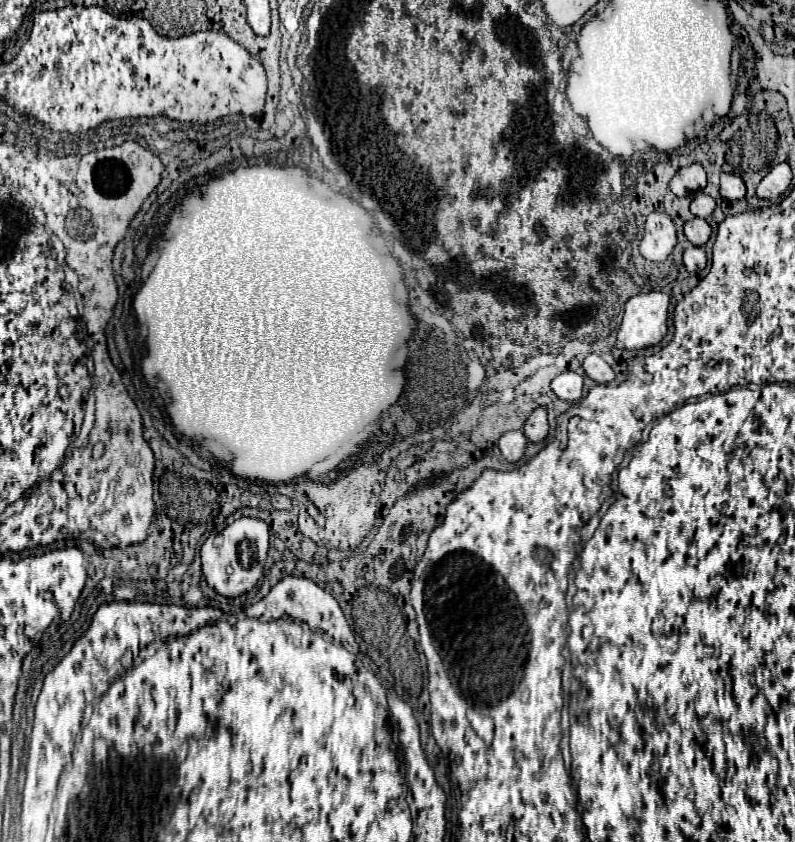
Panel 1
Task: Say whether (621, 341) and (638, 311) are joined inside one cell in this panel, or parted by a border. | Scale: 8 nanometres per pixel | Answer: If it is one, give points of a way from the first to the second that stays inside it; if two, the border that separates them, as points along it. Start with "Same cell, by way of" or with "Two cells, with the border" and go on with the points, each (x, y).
Same cell, by way of (627, 326)

